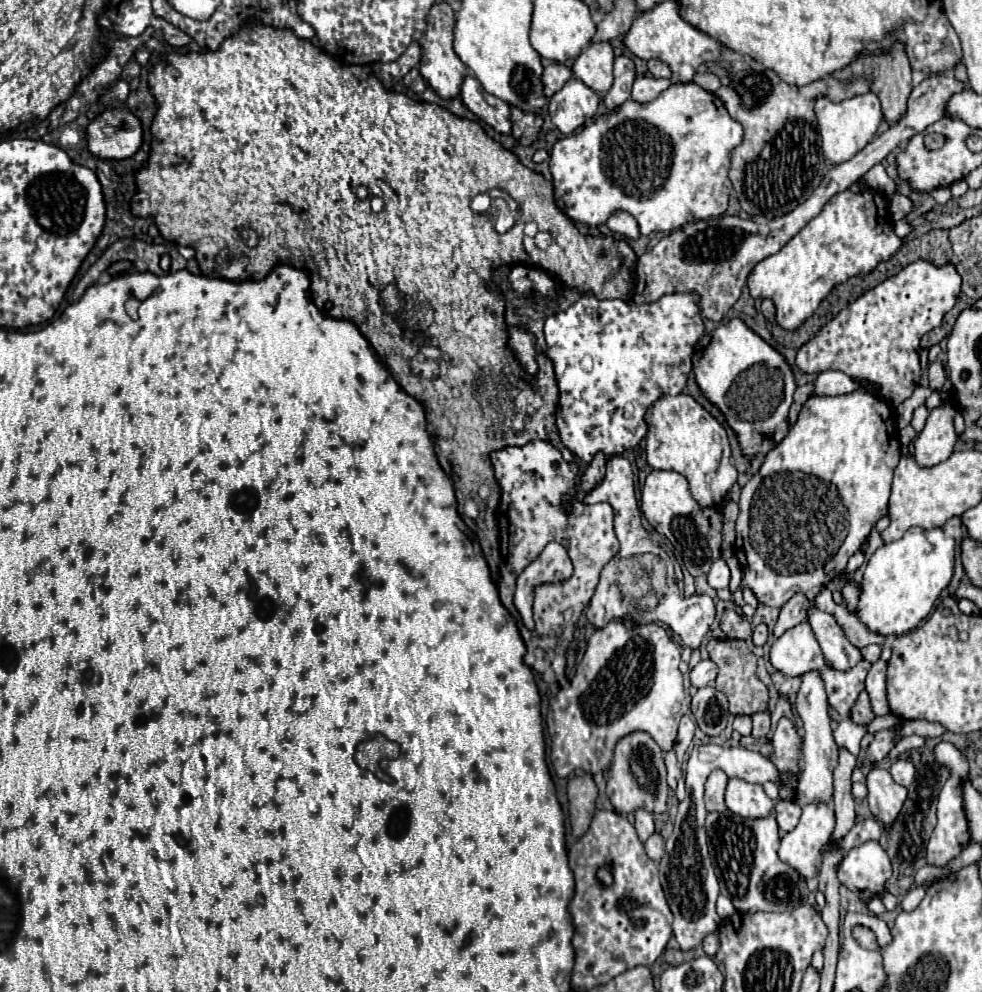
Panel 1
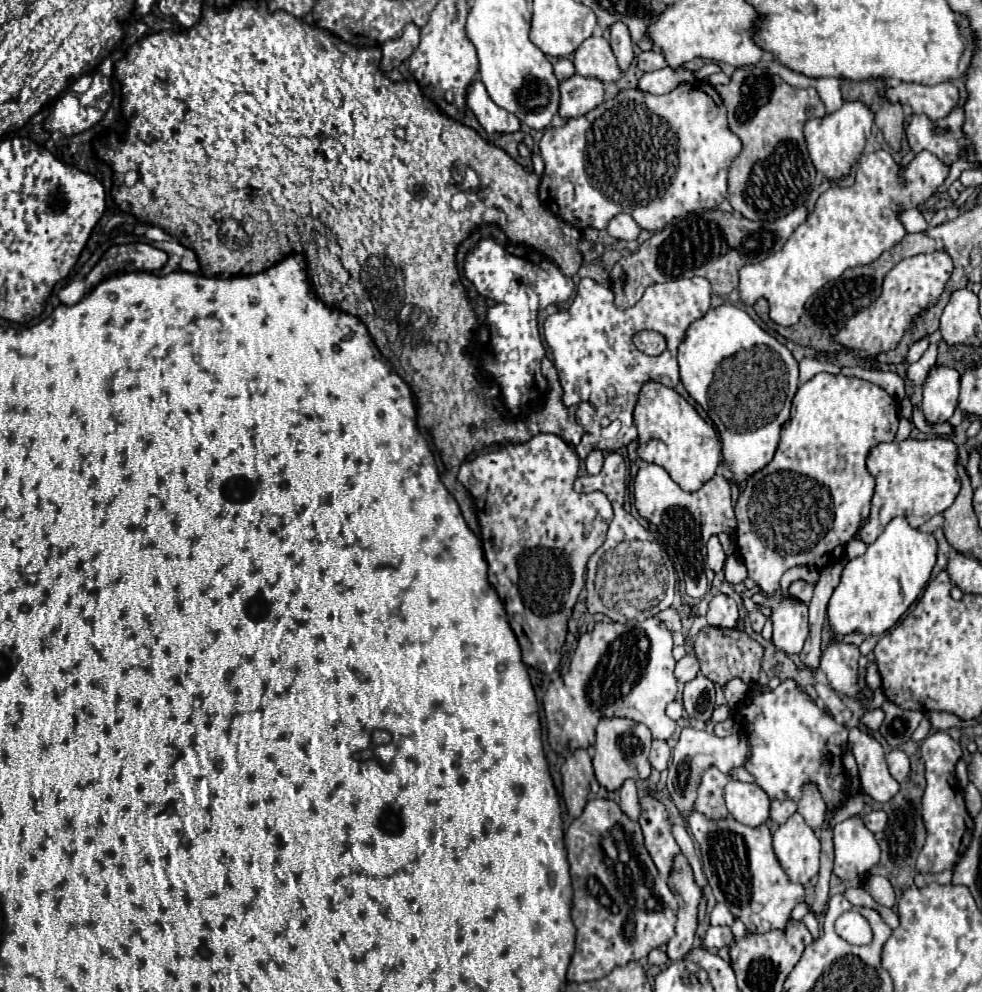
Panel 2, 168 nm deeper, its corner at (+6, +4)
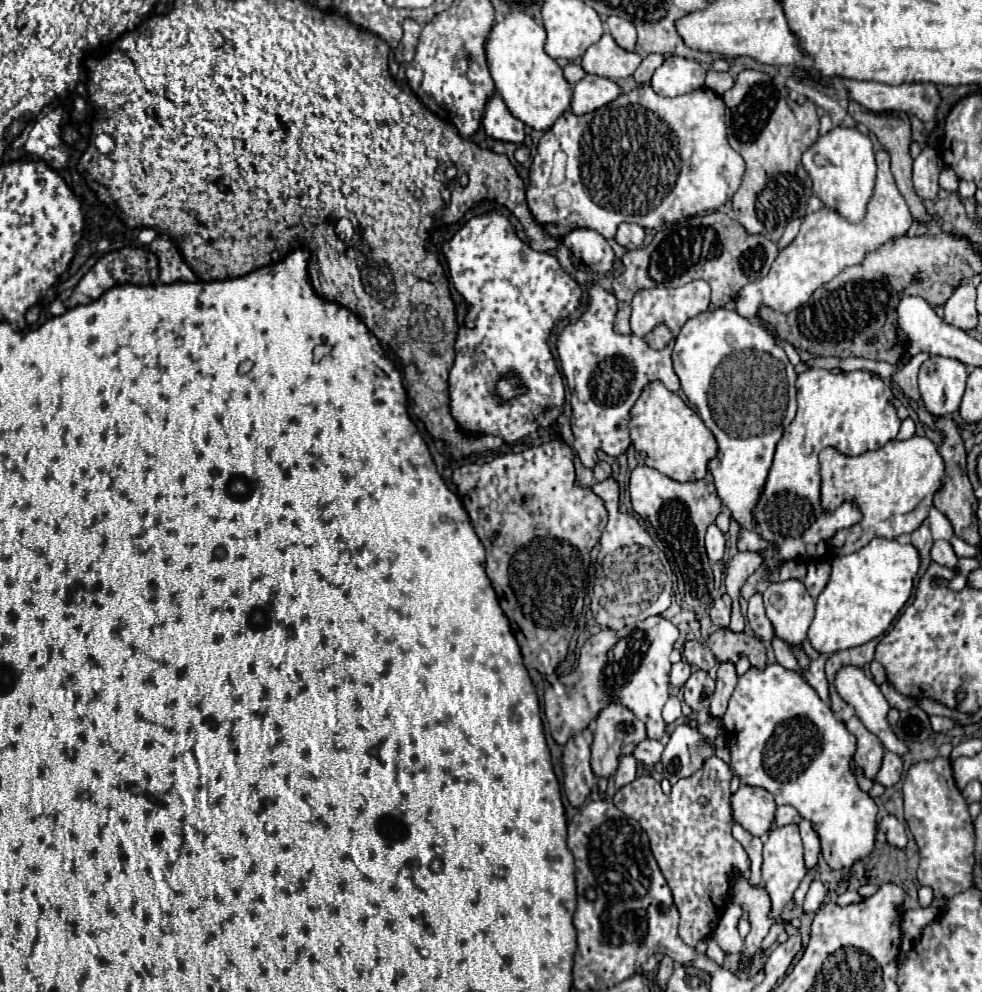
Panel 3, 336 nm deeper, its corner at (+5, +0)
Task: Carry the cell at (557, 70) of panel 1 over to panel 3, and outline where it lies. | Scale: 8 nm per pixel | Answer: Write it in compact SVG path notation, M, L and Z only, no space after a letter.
M570 62L570 64L564 68L564 76L566 76L566 80L568 80L570 84L576 84L576 82L580 82L580 80L586 76L586 72L582 70L582 66Z

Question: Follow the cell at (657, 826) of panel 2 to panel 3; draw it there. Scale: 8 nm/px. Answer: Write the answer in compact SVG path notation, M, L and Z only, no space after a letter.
M710 756L692 776L672 784L670 794L664 794L660 782L652 776L638 776L614 794L616 808L638 820L648 834L652 854L680 912L678 934L692 948L716 930L728 906L726 900L734 886L734 872L744 878L750 876L750 858L730 832L730 780L732 772L728 764Z

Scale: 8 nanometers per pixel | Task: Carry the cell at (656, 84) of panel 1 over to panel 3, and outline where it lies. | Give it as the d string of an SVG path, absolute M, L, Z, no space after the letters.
M668 56L664 64L654 72L650 86L660 96L680 96L704 86L706 68L682 56Z

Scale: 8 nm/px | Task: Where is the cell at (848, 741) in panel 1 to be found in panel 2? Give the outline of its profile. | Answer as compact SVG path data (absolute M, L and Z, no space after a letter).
M869 710L861 716L861 724L867 730L879 730L879 726L883 724L883 710Z

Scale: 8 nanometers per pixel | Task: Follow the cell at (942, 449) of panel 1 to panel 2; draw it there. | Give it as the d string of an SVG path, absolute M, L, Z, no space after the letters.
M935 366L929 372L929 380L923 386L923 402L921 410L929 424L947 422L959 398L959 372L945 366Z

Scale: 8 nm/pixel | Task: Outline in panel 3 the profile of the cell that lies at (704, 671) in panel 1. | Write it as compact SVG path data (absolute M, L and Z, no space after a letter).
M680 660L678 664L672 664L672 670L670 670L670 684L680 688L686 684L686 680L690 678L692 670L690 670L690 664L686 660Z

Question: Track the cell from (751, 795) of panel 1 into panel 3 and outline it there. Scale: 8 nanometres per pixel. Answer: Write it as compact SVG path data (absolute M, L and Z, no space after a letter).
M740 786L738 792L732 796L732 808L736 820L752 836L768 834L776 810L776 802L768 790L754 786Z

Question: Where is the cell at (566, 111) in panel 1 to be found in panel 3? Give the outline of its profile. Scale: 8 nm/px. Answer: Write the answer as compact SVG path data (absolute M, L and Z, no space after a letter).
M586 74L576 86L574 86L574 98L572 98L572 112L574 114L586 114L594 112L596 108L602 108L610 104L614 98L622 94L622 88L610 78L592 76Z

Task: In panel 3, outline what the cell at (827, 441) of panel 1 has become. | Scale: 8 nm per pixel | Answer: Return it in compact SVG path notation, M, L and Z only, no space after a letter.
M808 368L806 372L798 374L796 388L798 388L796 418L784 430L782 440L776 446L774 464L770 468L760 502L754 508L754 520L760 526L760 536L764 540L780 544L780 550L762 552L768 568L776 568L782 560L804 560L804 558L822 556L822 546L830 540L830 536L834 532L838 532L840 528L848 528L862 518L862 514L858 512L858 506L852 502L844 502L834 512L822 510L822 506L820 506L820 464L818 464L820 450L826 446L834 446L838 452L842 452L846 456L858 456L858 454L864 454L870 450L878 450L886 442L896 438L896 434L900 430L900 422L902 422L896 416L896 408L888 404L892 398L890 386L880 376L876 376L868 370L832 374L822 368Z

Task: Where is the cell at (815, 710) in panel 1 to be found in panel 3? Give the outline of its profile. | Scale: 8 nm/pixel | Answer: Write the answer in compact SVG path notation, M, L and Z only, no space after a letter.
M808 820L800 822L800 836L804 842L804 862L806 868L812 870L818 864L818 856L820 856L820 840L812 828L812 824Z

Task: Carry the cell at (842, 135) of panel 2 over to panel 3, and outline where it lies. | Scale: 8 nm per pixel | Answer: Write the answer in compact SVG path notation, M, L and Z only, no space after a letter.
M834 128L832 132L820 136L802 154L802 166L812 178L812 192L830 210L836 210L848 222L862 222L866 214L866 204L874 190L876 164L874 150L868 136L856 128Z

